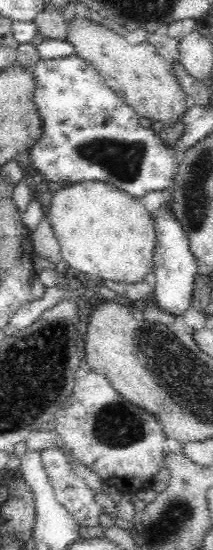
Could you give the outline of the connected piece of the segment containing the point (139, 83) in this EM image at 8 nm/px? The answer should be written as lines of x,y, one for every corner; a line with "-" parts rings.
76,17
70,23
66,41
74,45
74,52
92,64
104,82
138,115
166,127
174,127
187,115
187,94
175,77
173,64
158,55
154,46
146,41
129,44
107,25
90,19

